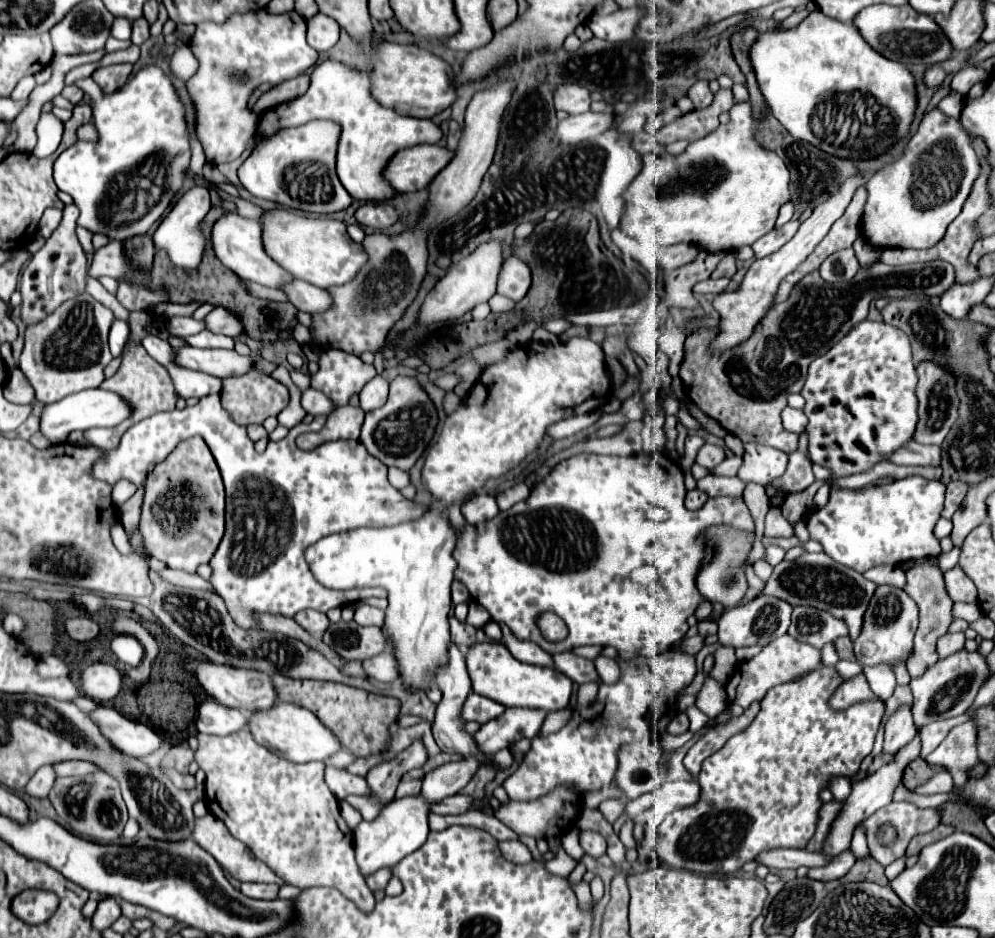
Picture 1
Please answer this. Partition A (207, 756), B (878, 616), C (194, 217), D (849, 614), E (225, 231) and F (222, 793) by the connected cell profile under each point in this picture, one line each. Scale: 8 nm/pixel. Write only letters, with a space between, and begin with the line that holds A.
A F
B
C
D
E

